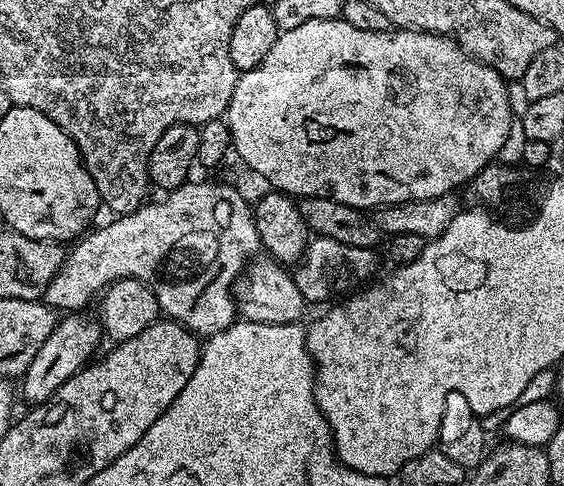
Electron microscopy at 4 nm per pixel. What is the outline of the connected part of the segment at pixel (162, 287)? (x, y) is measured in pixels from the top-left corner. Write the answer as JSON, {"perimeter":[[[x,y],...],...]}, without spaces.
{"perimeter":[[[206,180],[194,183],[187,182],[167,191],[163,200],[155,204],[143,203],[135,212],[119,215],[111,224],[95,227],[75,239],[74,249],[71,252],[69,249],[62,257],[56,278],[48,282],[45,304],[55,310],[63,308],[61,311],[66,314],[78,314],[108,285],[118,280],[139,280],[156,294],[159,313],[183,324],[195,336],[212,338],[217,332],[228,332],[236,320],[234,284],[260,252],[254,209],[251,201],[246,201],[230,184],[209,184]]]}

